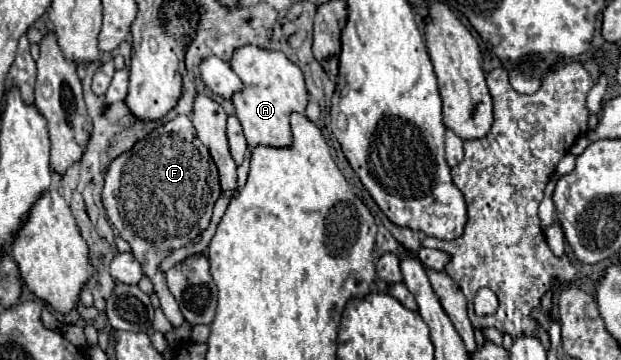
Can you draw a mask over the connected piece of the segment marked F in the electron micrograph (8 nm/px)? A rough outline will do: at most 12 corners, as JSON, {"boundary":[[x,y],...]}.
{"boundary":[[187,115],[115,157],[101,195],[173,327],[159,265],[219,195]]}

